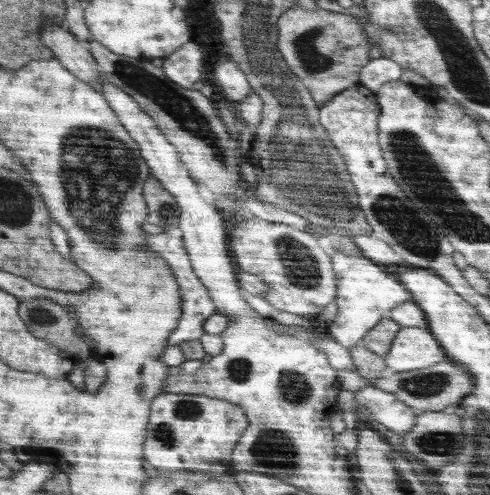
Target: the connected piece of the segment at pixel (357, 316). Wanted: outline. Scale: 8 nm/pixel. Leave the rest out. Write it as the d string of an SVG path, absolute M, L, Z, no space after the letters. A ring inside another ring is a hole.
M335 250L331 254L331 260L335 275L338 278L336 305L338 313L331 325L328 326L328 336L338 345L346 349L354 348L361 344L362 338L367 337L370 330L378 325L382 319L390 316L390 311L400 304L412 301L413 294L402 282L398 282L394 276L386 274L373 260L364 256L344 256Z

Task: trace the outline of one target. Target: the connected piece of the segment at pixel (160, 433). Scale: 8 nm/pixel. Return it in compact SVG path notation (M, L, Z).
M163 392L153 401L149 414L148 438L145 442L148 462L162 472L205 472L210 476L234 474L230 454L240 440L249 419L237 403L203 394L172 394Z

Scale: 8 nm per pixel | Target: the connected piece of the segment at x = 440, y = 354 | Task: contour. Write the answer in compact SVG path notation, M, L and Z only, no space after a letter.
M402 327L384 360L394 373L421 370L446 359L447 352L434 335L417 327Z

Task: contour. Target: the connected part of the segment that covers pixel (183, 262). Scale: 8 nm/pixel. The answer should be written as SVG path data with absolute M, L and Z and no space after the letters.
M164 232L160 234L148 234L147 244L143 244L145 247L150 246L154 250L154 255L162 257L173 270L177 282L179 284L180 296L180 321L176 322L176 329L170 333L166 344L168 346L180 346L187 341L199 341L200 337L205 334L206 320L217 312L216 304L212 296L209 294L209 289L198 278L196 271L193 269L192 260L189 258L189 253L185 249L185 243L183 237L178 233Z

